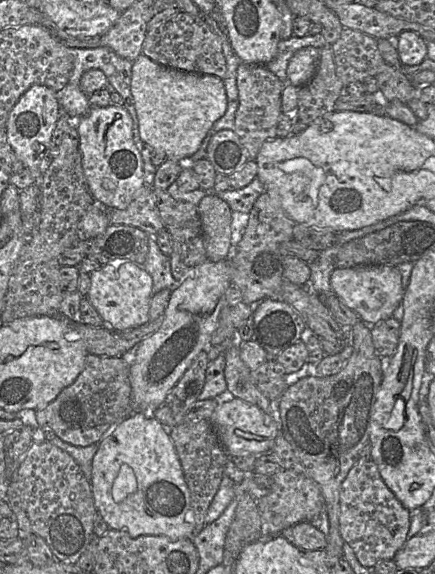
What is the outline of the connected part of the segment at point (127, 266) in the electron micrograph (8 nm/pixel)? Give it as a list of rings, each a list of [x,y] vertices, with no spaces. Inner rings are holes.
[[[131,261],[112,262],[101,265],[89,275],[91,285],[87,297],[103,319],[106,328],[124,331],[148,322],[153,280],[142,266]]]

